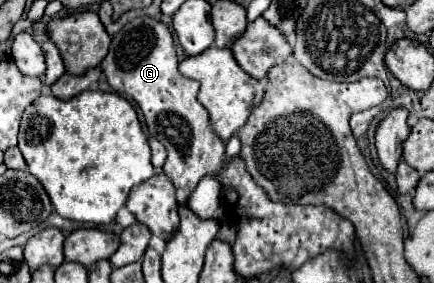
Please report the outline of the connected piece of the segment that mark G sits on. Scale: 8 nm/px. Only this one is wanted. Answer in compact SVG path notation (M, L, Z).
M141 16L131 20L117 34L117 38L113 38L107 58L101 62L101 70L117 94L129 96L139 104L149 134L167 148L163 174L167 174L173 182L177 190L177 202L183 206L201 178L221 170L225 160L225 144L213 132L209 114L197 100L199 84L195 80L183 78L177 70L177 64L179 58L167 26L155 18Z

